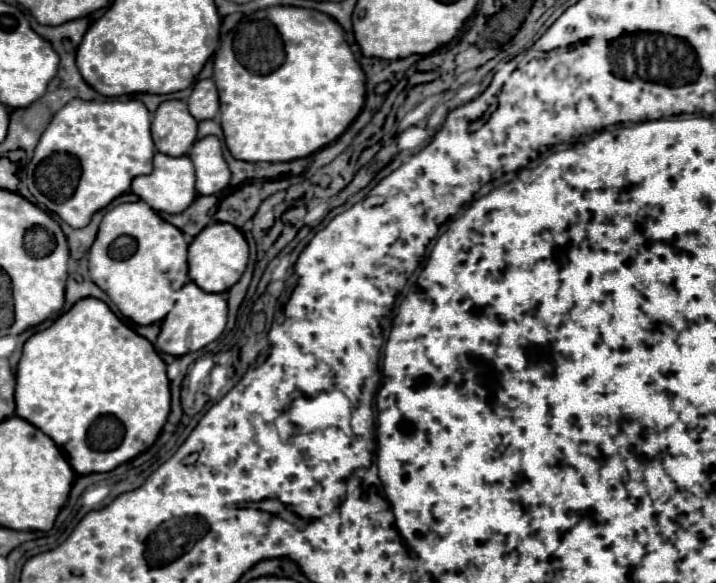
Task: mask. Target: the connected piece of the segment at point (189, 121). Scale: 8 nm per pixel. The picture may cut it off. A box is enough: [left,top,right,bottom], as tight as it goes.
[151,101,197,157]

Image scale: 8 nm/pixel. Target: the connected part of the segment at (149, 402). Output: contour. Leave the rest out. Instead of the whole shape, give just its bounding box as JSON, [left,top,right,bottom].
[15,297,171,475]

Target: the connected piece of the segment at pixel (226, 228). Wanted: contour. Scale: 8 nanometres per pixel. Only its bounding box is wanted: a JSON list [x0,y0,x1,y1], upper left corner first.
[189,223,249,293]

